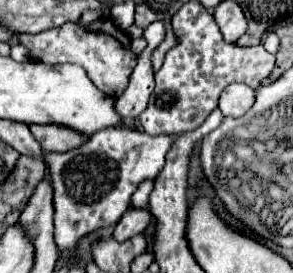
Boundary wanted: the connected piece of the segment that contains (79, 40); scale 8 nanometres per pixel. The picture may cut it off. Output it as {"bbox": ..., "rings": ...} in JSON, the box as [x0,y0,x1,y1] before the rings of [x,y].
{"bbox":[21,18,137,98],"rings":[[[99,18],[97,22],[81,28],[73,22],[67,22],[61,28],[45,30],[41,34],[21,34],[21,44],[29,50],[31,58],[43,64],[79,64],[85,68],[91,82],[109,94],[111,98],[119,98],[127,84],[129,76],[137,64],[137,54],[131,50],[131,38],[127,32],[119,30],[109,18]]]}

